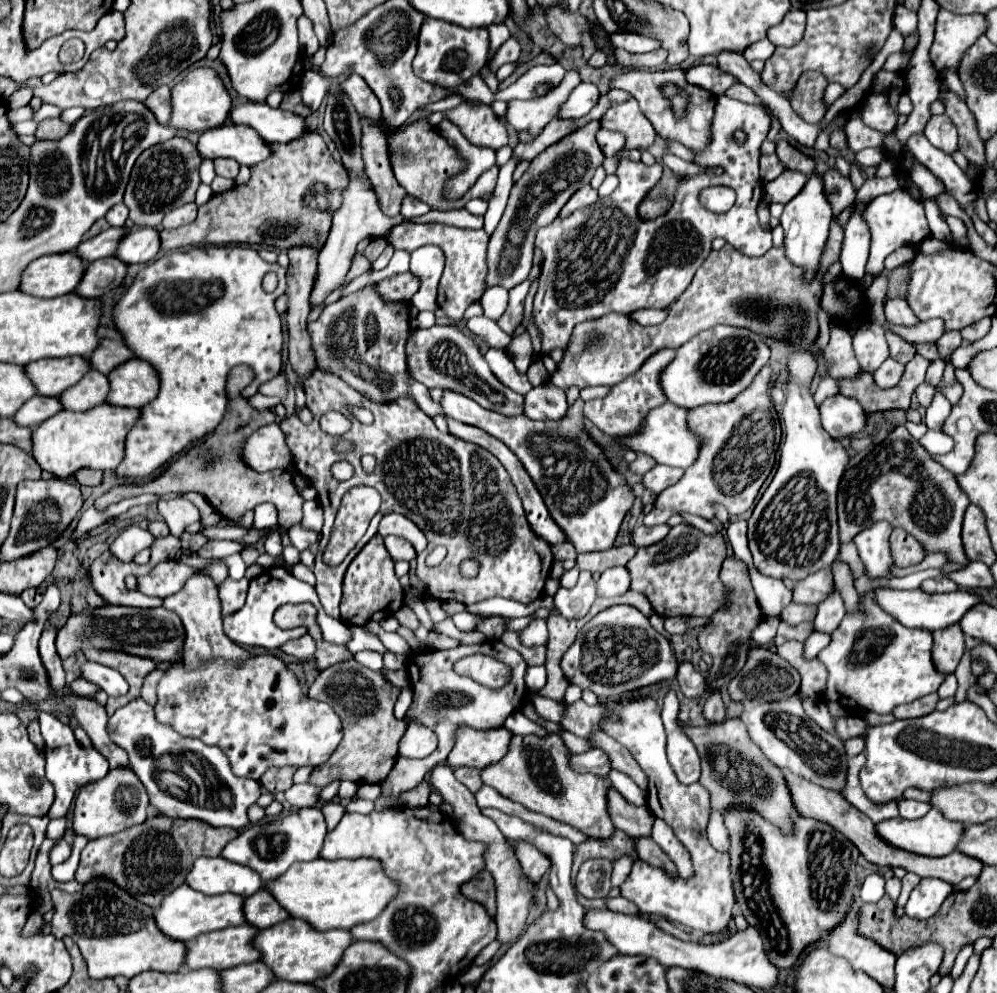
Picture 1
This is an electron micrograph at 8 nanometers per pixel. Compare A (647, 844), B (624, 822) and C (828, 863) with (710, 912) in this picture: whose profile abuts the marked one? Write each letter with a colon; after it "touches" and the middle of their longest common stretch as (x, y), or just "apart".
A: touches (657, 865)
B: touches (651, 811)
C: touches (731, 879)

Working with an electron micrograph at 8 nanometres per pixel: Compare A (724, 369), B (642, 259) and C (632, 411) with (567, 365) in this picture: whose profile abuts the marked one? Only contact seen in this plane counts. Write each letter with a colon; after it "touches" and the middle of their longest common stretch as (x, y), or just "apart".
A: touches (724, 325)
B: touches (591, 319)
C: touches (642, 365)

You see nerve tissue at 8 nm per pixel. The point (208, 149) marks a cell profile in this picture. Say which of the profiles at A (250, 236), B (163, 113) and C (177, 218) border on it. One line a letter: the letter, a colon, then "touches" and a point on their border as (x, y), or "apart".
A: touches (265, 159)
B: apart
C: apart

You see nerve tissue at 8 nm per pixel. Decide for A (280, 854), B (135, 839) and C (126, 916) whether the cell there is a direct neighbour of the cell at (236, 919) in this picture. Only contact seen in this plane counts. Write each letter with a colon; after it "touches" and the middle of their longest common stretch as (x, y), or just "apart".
A: apart
B: touches (168, 894)
C: touches (162, 931)

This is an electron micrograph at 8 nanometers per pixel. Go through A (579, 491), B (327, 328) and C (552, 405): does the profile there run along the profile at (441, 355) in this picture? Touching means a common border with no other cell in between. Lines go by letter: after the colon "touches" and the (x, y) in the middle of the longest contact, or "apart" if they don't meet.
A: touches (478, 403)
B: touches (405, 351)
C: touches (523, 404)

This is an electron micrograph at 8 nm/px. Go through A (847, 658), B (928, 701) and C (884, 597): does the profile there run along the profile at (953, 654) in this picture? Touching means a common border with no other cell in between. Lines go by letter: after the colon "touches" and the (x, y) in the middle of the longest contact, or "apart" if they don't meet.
A: touches (931, 657)
B: apart
C: touches (945, 627)

